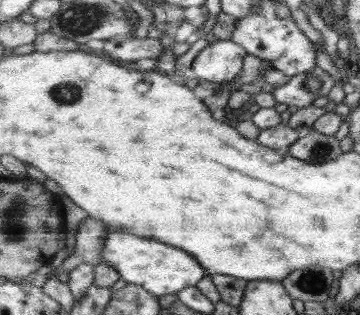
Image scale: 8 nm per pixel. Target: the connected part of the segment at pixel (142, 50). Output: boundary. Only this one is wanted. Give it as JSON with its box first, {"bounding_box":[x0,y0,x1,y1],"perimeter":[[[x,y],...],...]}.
{"bounding_box":[103,36,165,61],"perimeter":[[[134,36],[124,42],[114,39],[107,39],[103,51],[113,57],[129,61],[141,59],[155,59],[159,57],[165,48],[161,46],[159,39],[145,37],[144,39]]]}

